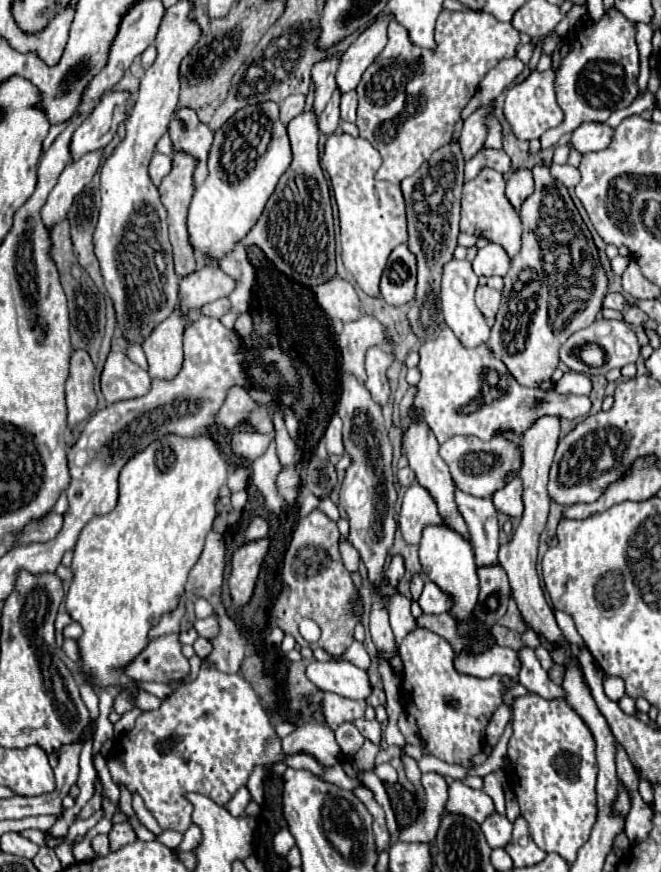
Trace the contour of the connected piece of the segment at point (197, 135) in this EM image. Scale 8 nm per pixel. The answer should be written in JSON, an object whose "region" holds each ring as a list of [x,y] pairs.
{"region":[[[177,108],[169,124],[169,134],[175,150],[185,150],[191,156],[197,156],[199,164],[193,180],[195,180],[195,186],[203,184],[209,176],[207,152],[213,142],[213,130],[207,124],[199,122],[197,112],[193,108]]]}

